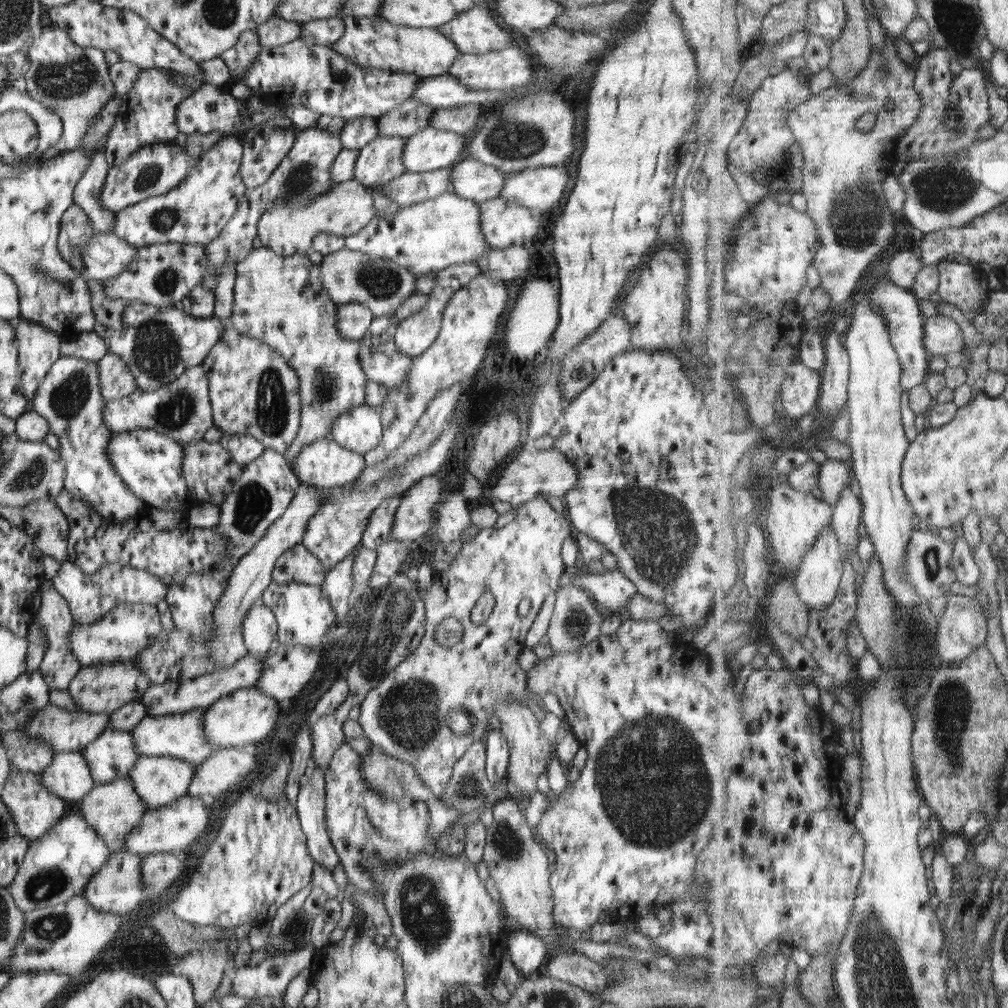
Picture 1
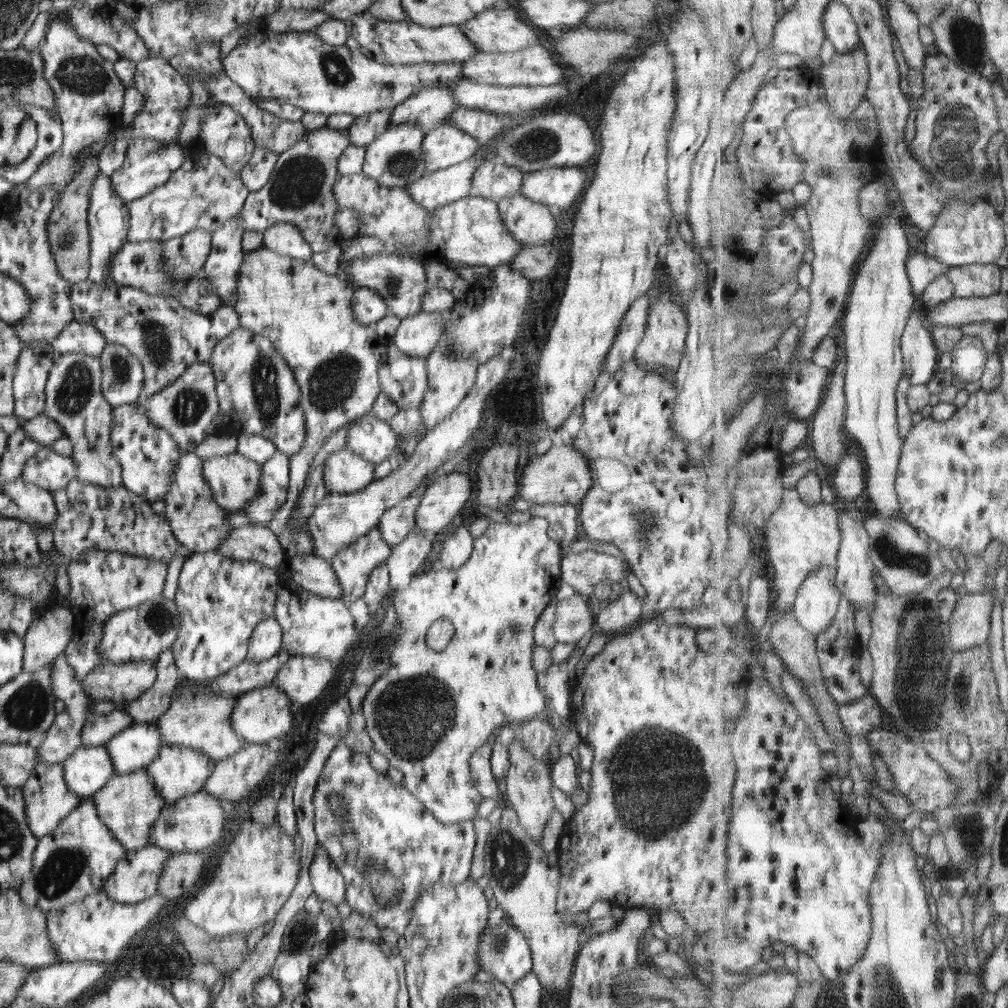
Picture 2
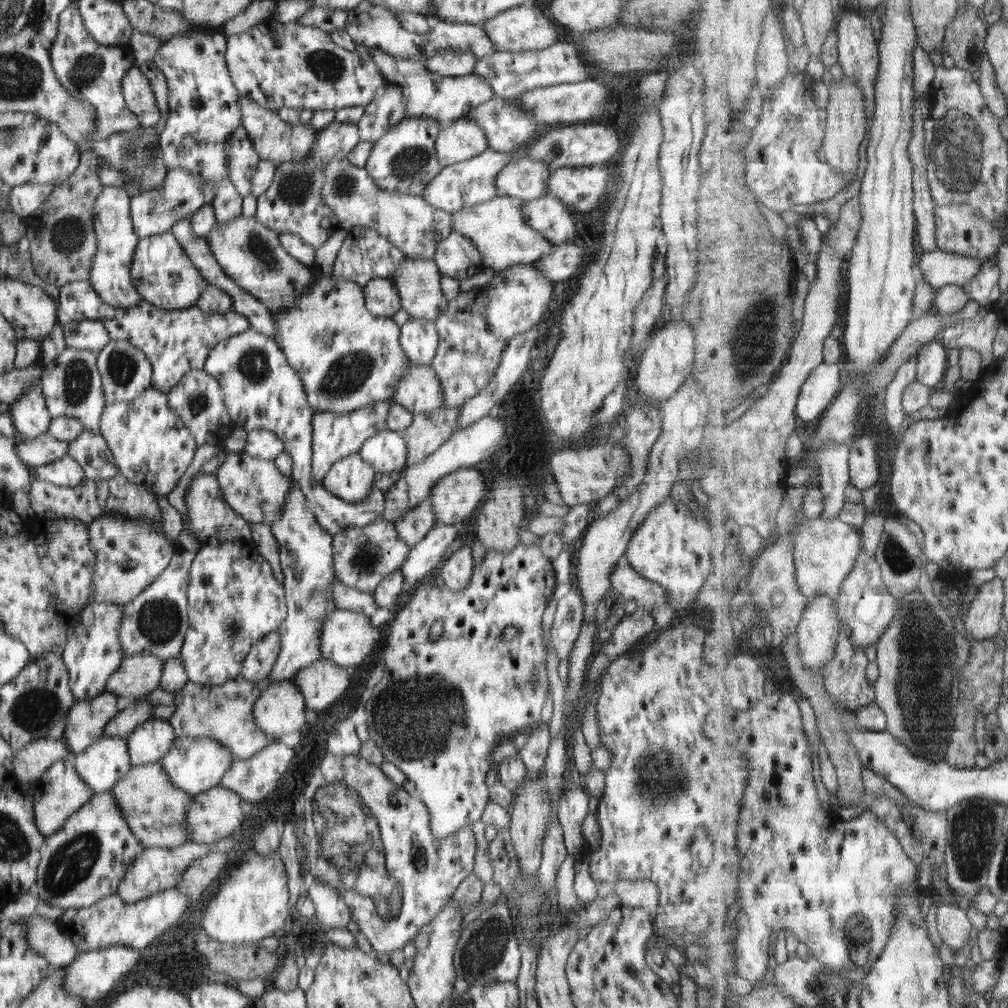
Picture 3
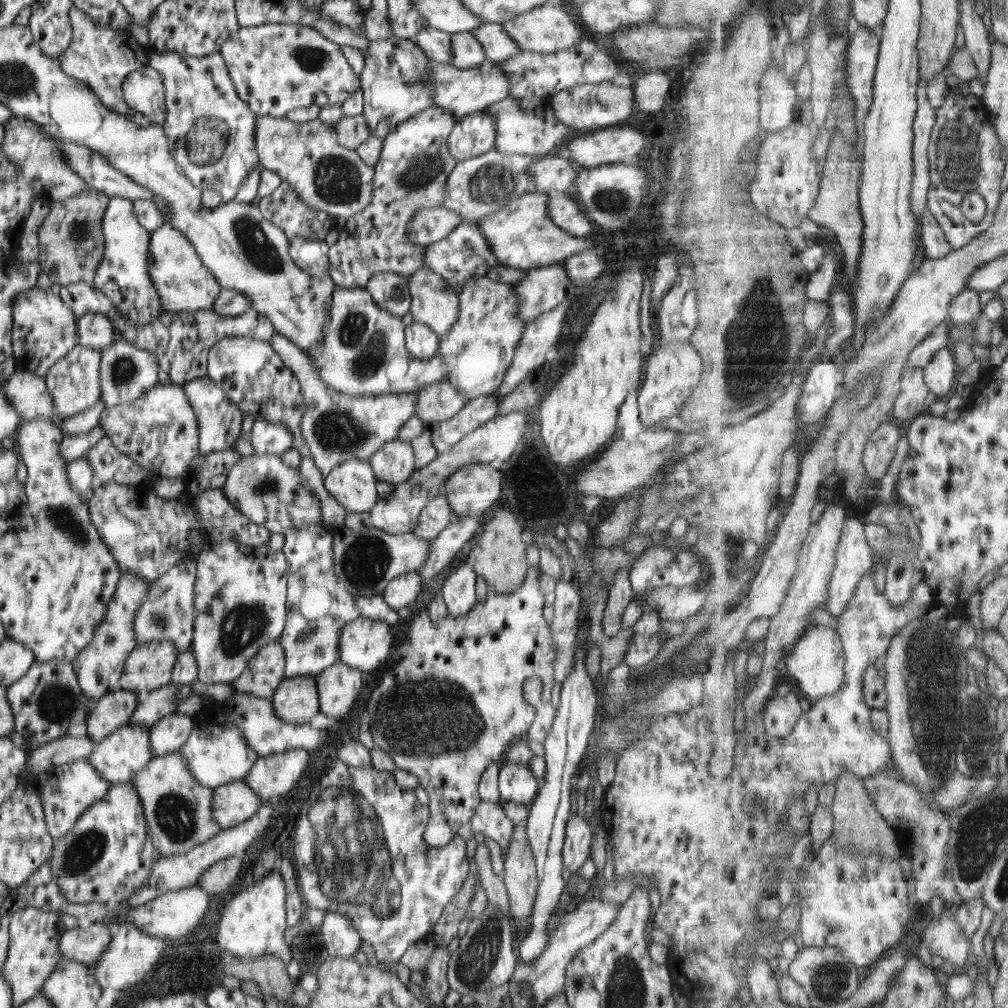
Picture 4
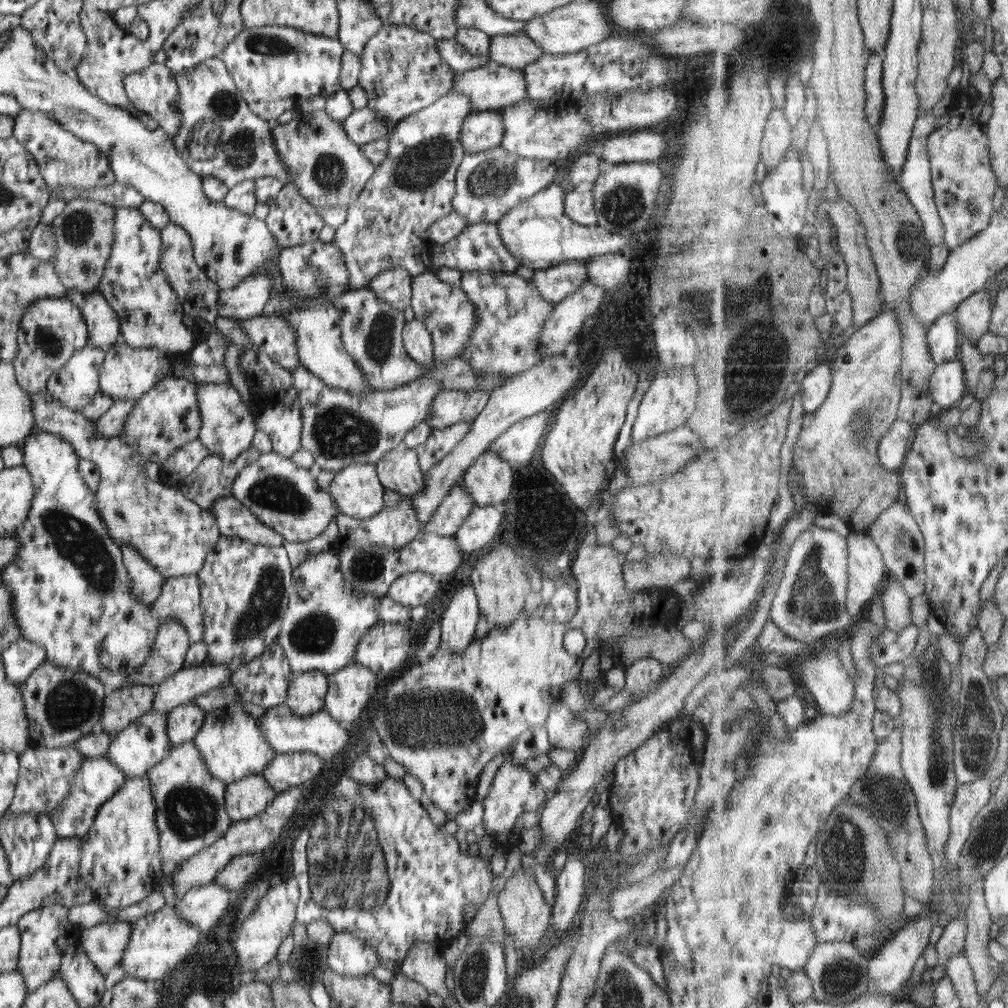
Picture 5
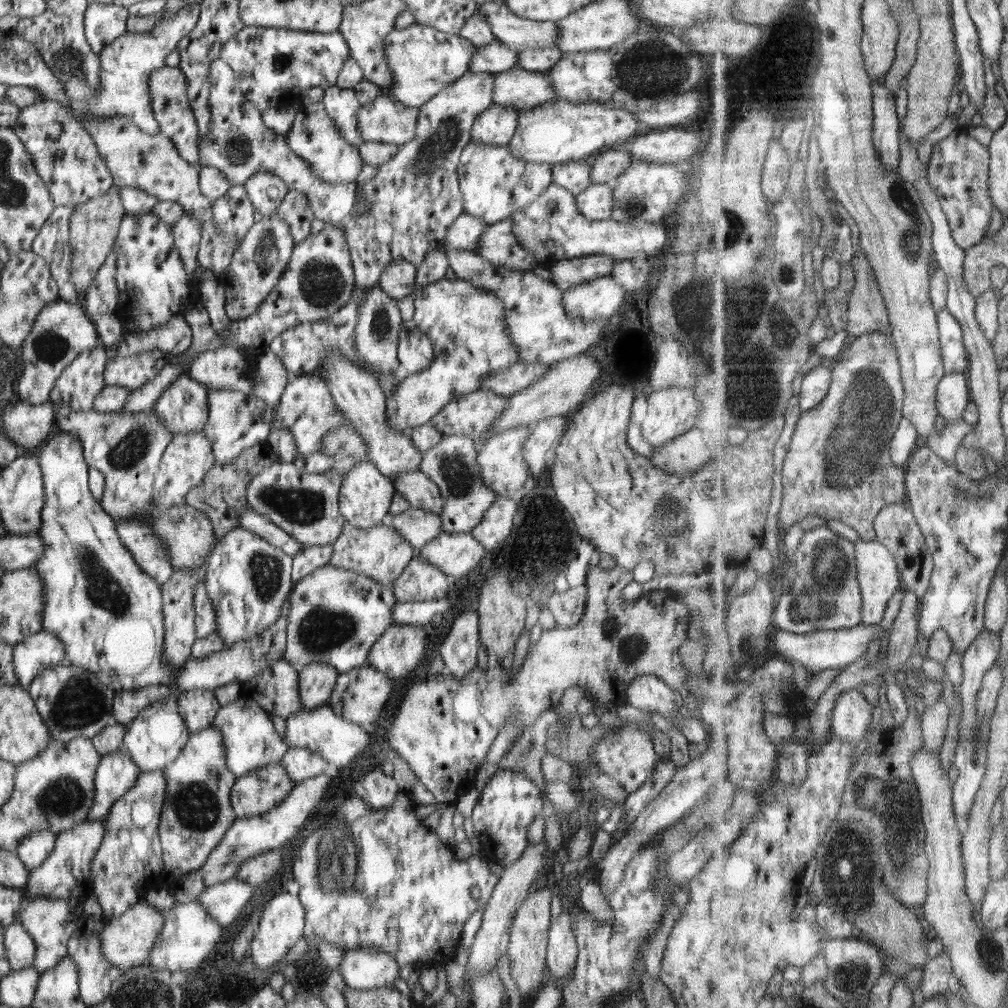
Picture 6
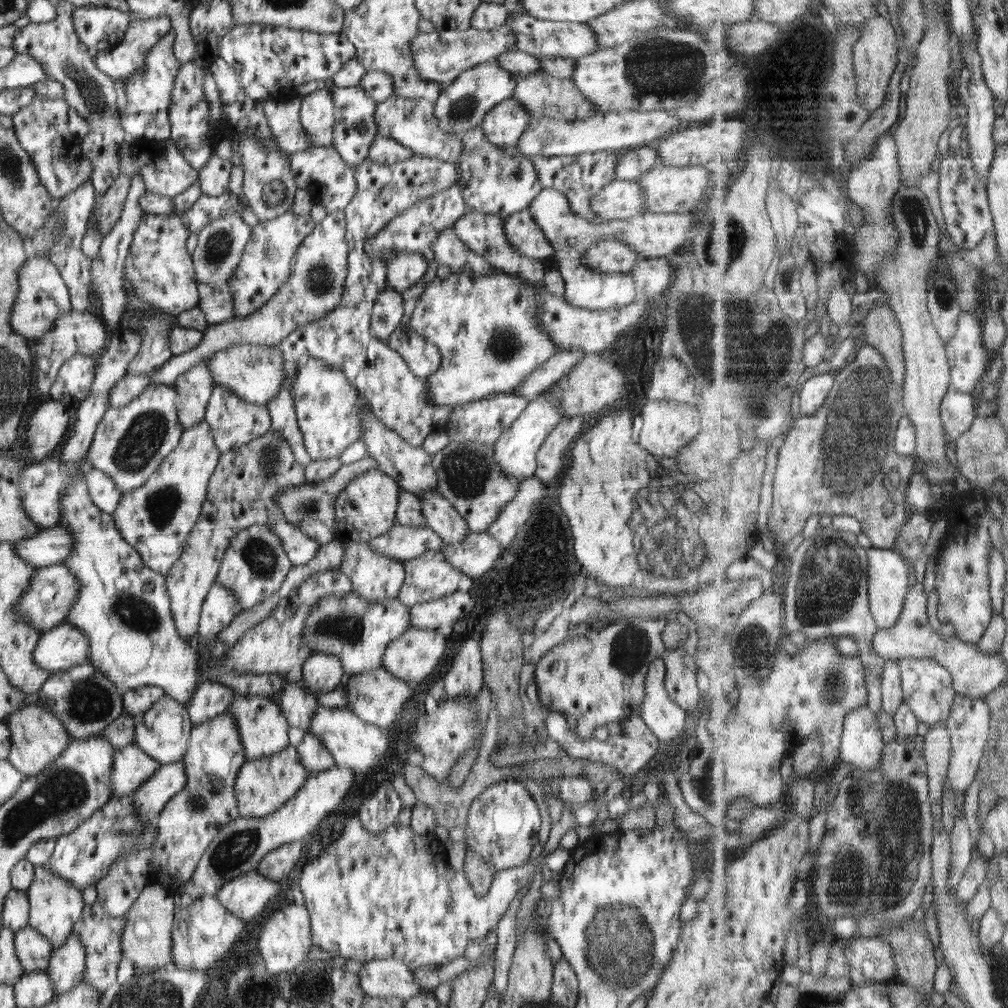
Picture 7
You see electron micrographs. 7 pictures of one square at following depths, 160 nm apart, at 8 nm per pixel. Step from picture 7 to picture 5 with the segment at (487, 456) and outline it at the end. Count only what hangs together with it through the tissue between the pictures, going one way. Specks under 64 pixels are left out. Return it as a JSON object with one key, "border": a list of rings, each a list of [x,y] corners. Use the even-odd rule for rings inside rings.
{"border":[[[465,420],[448,428],[432,428],[426,442],[415,448],[420,468],[428,470],[442,460],[469,433],[472,422]],[[460,481],[456,482],[422,530],[426,533],[452,537],[475,506],[474,499],[466,487]]]}

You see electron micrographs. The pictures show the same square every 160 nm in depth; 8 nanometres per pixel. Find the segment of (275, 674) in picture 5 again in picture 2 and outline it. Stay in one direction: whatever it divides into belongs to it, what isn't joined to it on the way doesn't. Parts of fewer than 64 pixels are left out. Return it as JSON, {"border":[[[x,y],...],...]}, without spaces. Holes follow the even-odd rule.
{"border":[[[274,617],[259,622],[248,643],[247,659],[253,663],[253,666],[264,660],[272,659],[272,656],[282,648],[282,641],[283,630]]]}

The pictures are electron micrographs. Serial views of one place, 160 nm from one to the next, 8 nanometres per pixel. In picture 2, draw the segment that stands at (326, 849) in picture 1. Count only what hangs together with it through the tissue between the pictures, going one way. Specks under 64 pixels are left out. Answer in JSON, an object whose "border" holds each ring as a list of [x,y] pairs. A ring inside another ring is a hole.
{"border":[[[321,844],[316,845],[314,859],[310,865],[309,875],[315,892],[320,900],[334,905],[345,900],[345,882],[336,864],[330,861],[326,849]]]}

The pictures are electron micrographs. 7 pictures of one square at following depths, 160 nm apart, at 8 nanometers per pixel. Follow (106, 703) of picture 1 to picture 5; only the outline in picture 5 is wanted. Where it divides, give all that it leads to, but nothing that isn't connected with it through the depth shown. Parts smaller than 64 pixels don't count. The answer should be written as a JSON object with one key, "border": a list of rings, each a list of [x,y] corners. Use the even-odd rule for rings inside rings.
{"border":[[[164,619],[147,661],[129,676],[128,685],[156,687],[183,667],[191,643],[186,627],[178,619]]]}

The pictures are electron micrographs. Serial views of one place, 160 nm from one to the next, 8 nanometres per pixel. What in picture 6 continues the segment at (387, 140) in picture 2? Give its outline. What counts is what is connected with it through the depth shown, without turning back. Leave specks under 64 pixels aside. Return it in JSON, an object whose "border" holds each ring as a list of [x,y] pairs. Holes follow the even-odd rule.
{"border":[[[470,71],[448,84],[419,108],[416,136],[413,140],[399,145],[396,156],[379,166],[376,176],[358,188],[355,208],[343,222],[344,238],[349,246],[354,270],[354,295],[362,287],[378,285],[380,275],[392,262],[406,261],[418,267],[428,253],[442,248],[442,240],[448,229],[463,213],[463,194],[459,189],[457,173],[459,156],[471,139],[471,128],[477,116],[494,103],[494,85],[493,73]]]}

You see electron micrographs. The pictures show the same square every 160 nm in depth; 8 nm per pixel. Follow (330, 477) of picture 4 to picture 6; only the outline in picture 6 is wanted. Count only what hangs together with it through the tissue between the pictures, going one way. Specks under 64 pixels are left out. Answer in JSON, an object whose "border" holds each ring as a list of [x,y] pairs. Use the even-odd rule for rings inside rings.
{"border":[[[358,462],[343,475],[339,492],[339,512],[345,522],[364,530],[382,524],[389,518],[390,505],[395,493],[395,486],[390,477],[384,476],[370,462]]]}

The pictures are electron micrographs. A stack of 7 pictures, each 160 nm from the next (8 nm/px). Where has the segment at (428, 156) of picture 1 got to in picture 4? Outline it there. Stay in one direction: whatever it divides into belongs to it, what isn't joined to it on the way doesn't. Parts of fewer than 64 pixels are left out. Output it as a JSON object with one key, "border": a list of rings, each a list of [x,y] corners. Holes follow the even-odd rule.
{"border":[[[486,112],[462,117],[448,135],[450,154],[457,162],[484,154],[495,148],[496,135],[495,121]]]}

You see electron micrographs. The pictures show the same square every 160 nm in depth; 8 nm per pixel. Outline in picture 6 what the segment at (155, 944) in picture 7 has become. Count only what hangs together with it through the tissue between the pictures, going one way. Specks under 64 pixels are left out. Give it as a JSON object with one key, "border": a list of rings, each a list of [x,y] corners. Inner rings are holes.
{"border":[[[140,899],[120,916],[106,920],[101,932],[101,947],[104,956],[112,966],[128,971],[132,967],[139,967],[149,958],[150,951],[155,945],[159,932],[165,925],[164,911],[153,907],[152,904]]]}

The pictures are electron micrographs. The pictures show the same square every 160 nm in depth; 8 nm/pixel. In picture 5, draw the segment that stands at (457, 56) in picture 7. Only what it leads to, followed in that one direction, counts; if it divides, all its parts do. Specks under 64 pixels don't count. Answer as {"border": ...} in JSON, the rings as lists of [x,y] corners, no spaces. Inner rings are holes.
{"border":[[[386,23],[381,26],[378,33],[364,47],[360,56],[359,85],[366,91],[368,97],[367,107],[381,114],[392,126],[403,118],[430,106],[438,98],[452,90],[456,72],[440,56],[436,40],[430,34],[418,32],[411,26],[396,26]]]}

